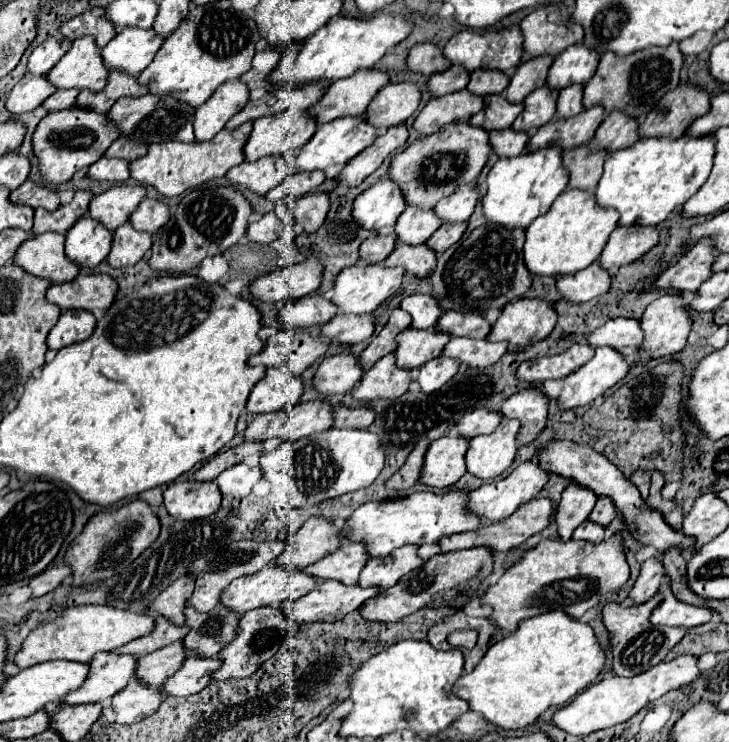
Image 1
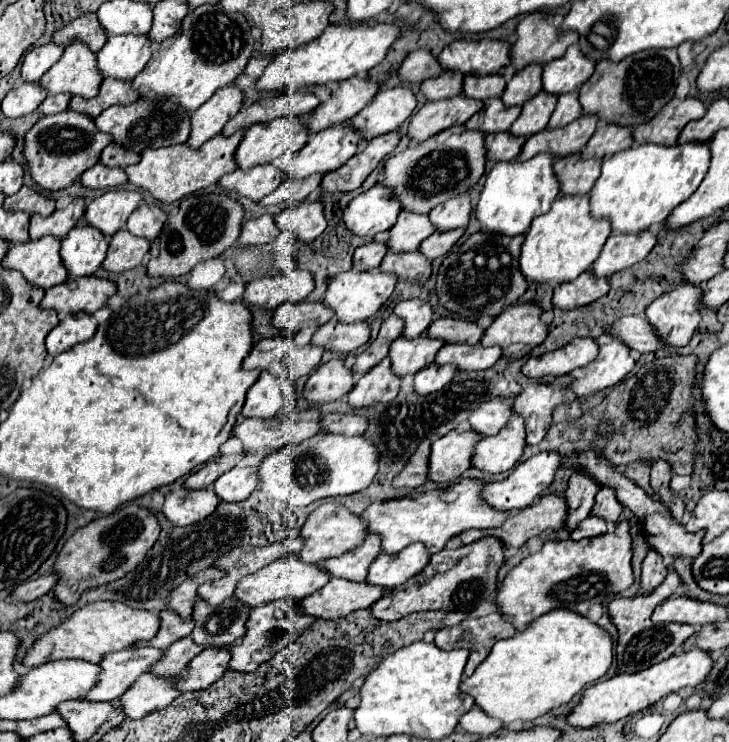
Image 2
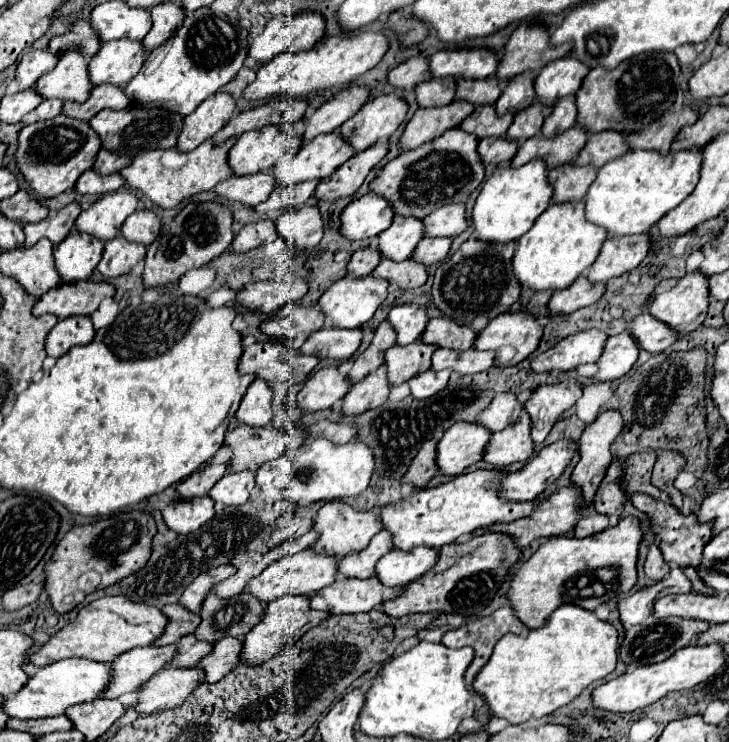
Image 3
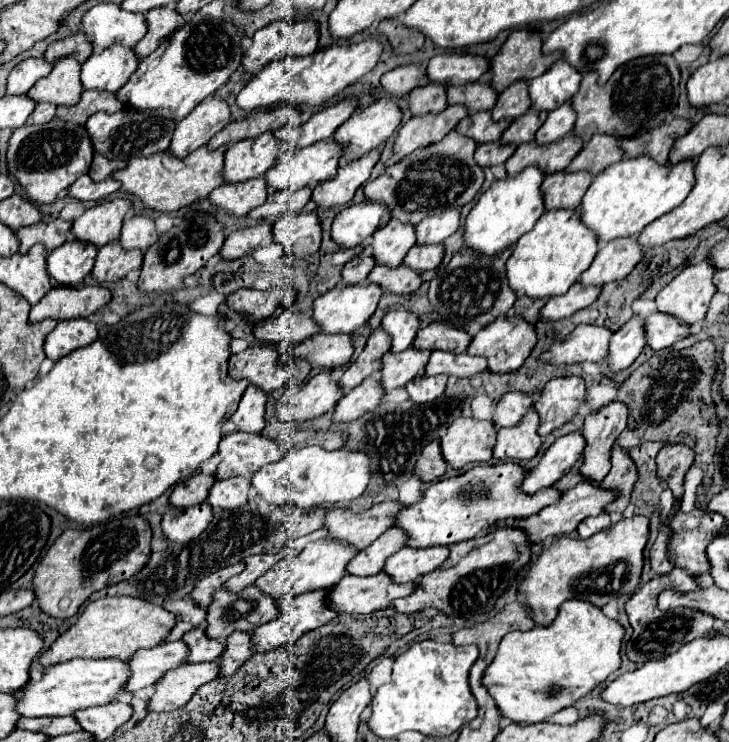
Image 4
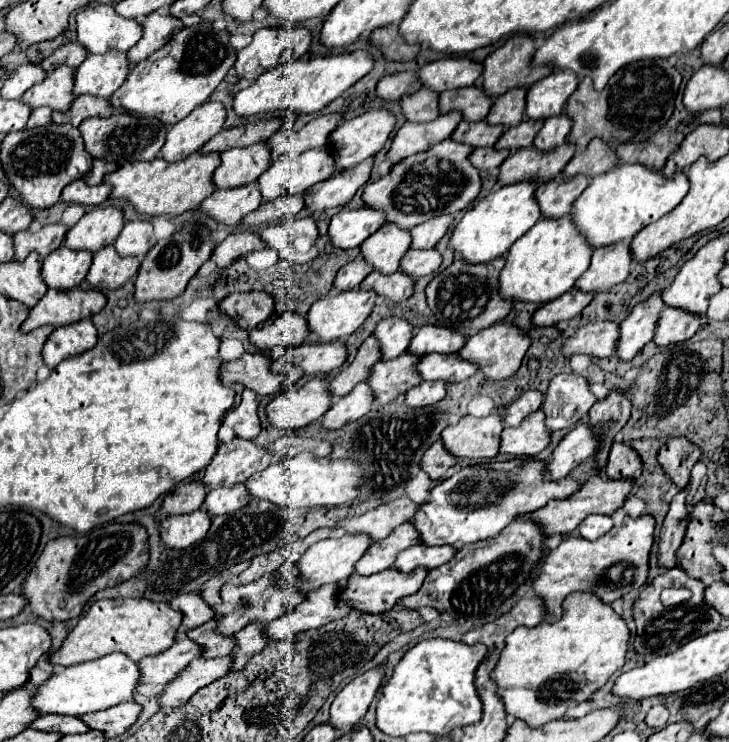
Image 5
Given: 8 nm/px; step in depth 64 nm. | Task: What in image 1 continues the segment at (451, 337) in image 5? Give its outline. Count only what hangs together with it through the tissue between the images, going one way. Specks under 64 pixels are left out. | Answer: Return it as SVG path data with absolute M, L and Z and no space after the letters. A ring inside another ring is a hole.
M444 312L436 324L436 330L448 332L452 336L468 336L468 338L486 338L490 332L490 324L484 316L478 314L462 314L462 312Z

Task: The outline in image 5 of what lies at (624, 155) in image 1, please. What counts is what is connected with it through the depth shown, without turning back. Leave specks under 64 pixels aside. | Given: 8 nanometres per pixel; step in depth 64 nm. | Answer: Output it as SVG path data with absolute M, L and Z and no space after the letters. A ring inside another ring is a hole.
M618 164L590 180L590 186L580 194L572 208L572 220L594 248L602 248L618 240L630 242L644 226L672 212L682 202L688 188L690 182L686 172L676 172L668 178L662 170L648 168L644 164Z

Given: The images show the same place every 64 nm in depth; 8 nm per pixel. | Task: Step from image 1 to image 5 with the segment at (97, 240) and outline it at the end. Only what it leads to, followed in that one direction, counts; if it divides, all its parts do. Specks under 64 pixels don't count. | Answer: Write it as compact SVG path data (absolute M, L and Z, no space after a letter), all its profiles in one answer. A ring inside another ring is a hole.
M60 246L52 254L44 258L42 278L48 288L56 290L72 290L76 288L88 274L92 264L92 252L88 250L72 250Z

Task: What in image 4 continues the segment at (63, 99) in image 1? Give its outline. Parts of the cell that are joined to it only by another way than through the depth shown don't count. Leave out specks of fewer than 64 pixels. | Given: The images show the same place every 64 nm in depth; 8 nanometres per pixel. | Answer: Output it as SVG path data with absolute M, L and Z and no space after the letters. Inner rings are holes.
M38 102L34 112L32 112L32 120L34 124L46 124L56 116L56 104L50 102Z

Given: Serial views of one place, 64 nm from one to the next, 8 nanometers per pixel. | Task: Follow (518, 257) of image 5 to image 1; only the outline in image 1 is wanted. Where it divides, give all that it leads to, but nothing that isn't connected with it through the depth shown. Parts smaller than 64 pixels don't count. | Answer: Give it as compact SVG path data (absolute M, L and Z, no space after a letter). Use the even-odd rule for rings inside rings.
M566 188L552 208L536 218L526 230L524 262L528 270L536 276L564 276L584 270L600 258L608 236L618 226L618 218L614 208L598 206L594 190Z

